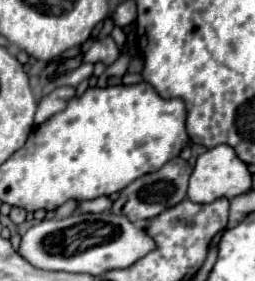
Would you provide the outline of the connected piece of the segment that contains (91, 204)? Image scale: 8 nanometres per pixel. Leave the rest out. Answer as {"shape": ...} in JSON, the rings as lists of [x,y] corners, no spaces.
{"shape":[[[97,197],[97,199],[89,199],[89,201],[79,201],[77,203],[77,211],[79,213],[103,213],[103,211],[107,211],[107,207],[111,207],[111,199],[109,197]]]}

